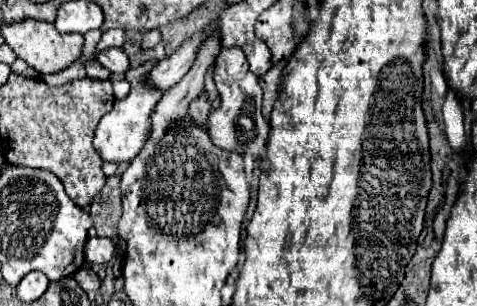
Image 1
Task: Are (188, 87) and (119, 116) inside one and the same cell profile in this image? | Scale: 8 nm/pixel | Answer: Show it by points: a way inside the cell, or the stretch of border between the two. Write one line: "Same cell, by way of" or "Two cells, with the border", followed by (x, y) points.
Two cells, with the border (148, 140), (151, 127), (150, 115), (154, 112), (154, 109), (156, 108), (158, 101), (160, 101), (162, 95), (165, 92)

